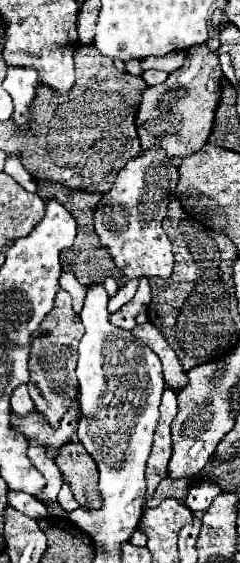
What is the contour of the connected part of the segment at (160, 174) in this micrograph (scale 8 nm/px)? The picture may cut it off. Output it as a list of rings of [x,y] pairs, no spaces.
[[[152,147],[148,151],[142,151],[138,157],[130,159],[126,167],[118,173],[114,187],[104,193],[102,201],[98,203],[94,211],[94,227],[100,237],[100,243],[110,251],[114,263],[122,269],[122,277],[118,279],[120,285],[124,285],[130,279],[136,277],[170,277],[172,275],[172,265],[174,265],[174,255],[172,255],[172,245],[162,229],[162,219],[166,215],[168,201],[174,195],[174,187],[178,183],[178,161],[168,157],[162,147]]]

